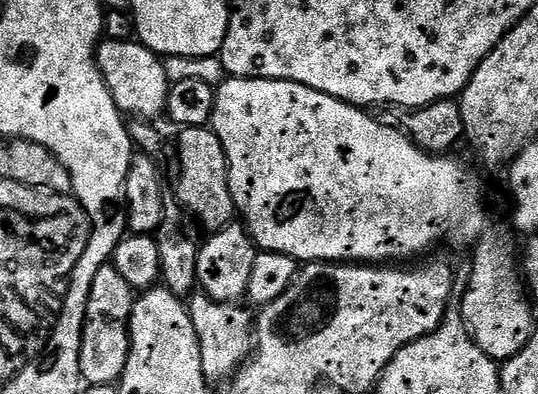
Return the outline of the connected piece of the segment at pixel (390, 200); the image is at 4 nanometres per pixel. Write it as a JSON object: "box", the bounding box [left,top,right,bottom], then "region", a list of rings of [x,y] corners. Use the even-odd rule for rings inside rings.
{"box":[210,76,488,264],"region":[[[231,76],[225,77],[224,81],[219,86],[215,87],[216,99],[214,100],[214,112],[212,113],[212,120],[210,128],[218,136],[218,140],[222,144],[222,148],[226,152],[226,160],[228,161],[228,187],[232,193],[232,202],[236,206],[237,211],[242,215],[244,213],[243,221],[250,227],[250,233],[259,249],[261,251],[273,250],[279,254],[285,254],[291,258],[296,259],[297,263],[307,264],[309,262],[347,262],[349,264],[392,264],[397,260],[416,260],[421,256],[427,255],[428,250],[435,242],[443,240],[447,234],[453,234],[456,238],[468,238],[475,230],[480,230],[488,222],[488,214],[484,211],[484,194],[480,191],[480,182],[476,179],[476,174],[464,162],[459,162],[458,159],[452,158],[456,156],[449,156],[447,153],[430,154],[415,146],[411,140],[408,139],[407,134],[403,130],[397,128],[395,125],[383,126],[376,118],[371,118],[367,109],[352,106],[349,102],[338,100],[329,94],[318,92],[314,88],[310,88],[306,84],[298,84],[297,82],[283,82],[282,80],[274,80],[273,78],[233,78]]]}

